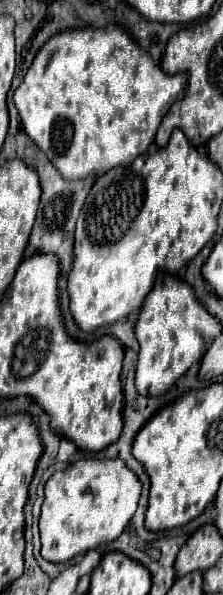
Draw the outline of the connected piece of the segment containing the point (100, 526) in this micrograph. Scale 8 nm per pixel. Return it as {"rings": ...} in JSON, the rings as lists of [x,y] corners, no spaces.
{"rings":[[[79,460],[63,472],[55,472],[45,484],[45,500],[41,506],[41,556],[49,562],[67,562],[99,544],[117,538],[137,510],[141,480],[125,462]]]}

